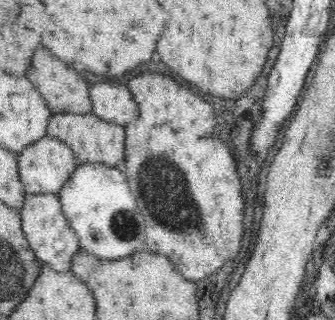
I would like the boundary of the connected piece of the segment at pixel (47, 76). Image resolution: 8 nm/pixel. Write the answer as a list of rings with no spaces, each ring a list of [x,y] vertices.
[[[39,48],[33,64],[25,75],[45,99],[47,106],[53,113],[93,113],[91,99],[89,98],[89,85],[75,70],[71,70],[67,64],[61,64],[55,56],[51,56],[47,50]]]

